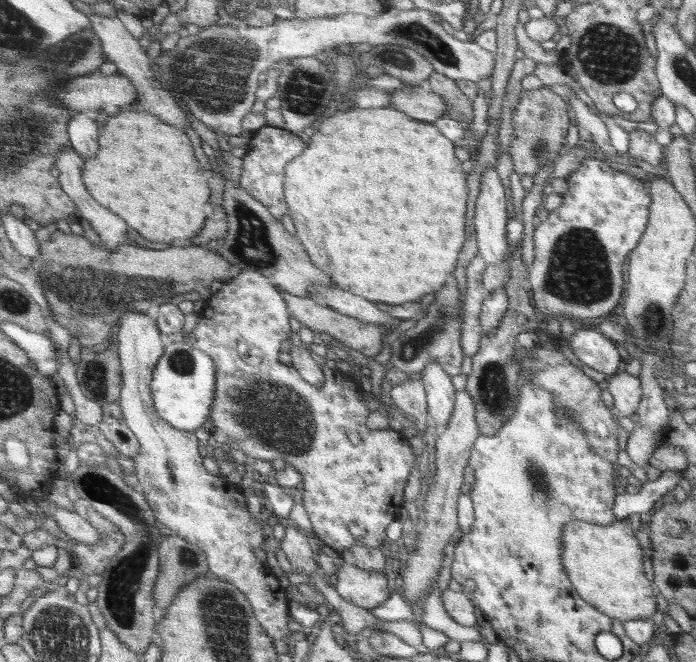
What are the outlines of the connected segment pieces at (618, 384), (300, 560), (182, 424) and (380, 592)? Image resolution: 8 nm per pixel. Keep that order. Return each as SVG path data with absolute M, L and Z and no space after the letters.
M622 372L609 376L605 387L613 396L613 408L620 416L634 415L643 398L642 381L637 376Z
M285 523L285 536L281 539L281 549L285 554L286 562L290 563L294 572L307 575L315 571L318 564L312 556L314 552L308 542L308 535L300 528L291 527Z
M190 341L169 342L160 364L156 365L154 378L151 380L152 398L155 409L161 417L173 427L183 431L193 431L206 426L204 422L211 416L211 408L215 400L215 362L206 352L192 347Z
M343 561L335 575L336 592L348 602L366 610L370 611L384 604L391 595L388 591L388 578L385 572L364 570Z

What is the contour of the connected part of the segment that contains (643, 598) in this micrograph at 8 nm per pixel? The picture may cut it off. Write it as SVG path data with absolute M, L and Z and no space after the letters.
M628 518L615 520L612 524L606 525L573 520L563 528L563 567L567 572L567 577L575 585L575 591L588 601L588 604L595 605L600 612L607 613L608 616L615 617L624 624L629 620L661 617L660 592L654 584L652 566L644 558L640 536L636 536L636 532L632 531L632 524Z

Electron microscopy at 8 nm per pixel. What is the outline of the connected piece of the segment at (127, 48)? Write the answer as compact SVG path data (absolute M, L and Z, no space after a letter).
M90 13L92 30L99 36L102 48L104 48L105 60L113 62L119 70L118 74L124 75L131 80L137 90L137 102L141 110L149 112L154 116L159 116L165 123L176 125L176 128L191 128L190 122L186 118L186 113L174 101L173 96L165 91L155 74L151 70L151 60L146 55L146 51L138 43L138 40L123 26L117 18L108 18Z

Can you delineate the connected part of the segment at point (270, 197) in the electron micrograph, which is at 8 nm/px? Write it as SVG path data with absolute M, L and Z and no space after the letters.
M266 125L252 134L248 142L248 153L243 158L243 171L239 185L261 202L270 215L278 221L289 212L284 195L283 186L285 181L284 167L290 159L296 158L307 144L292 131Z

